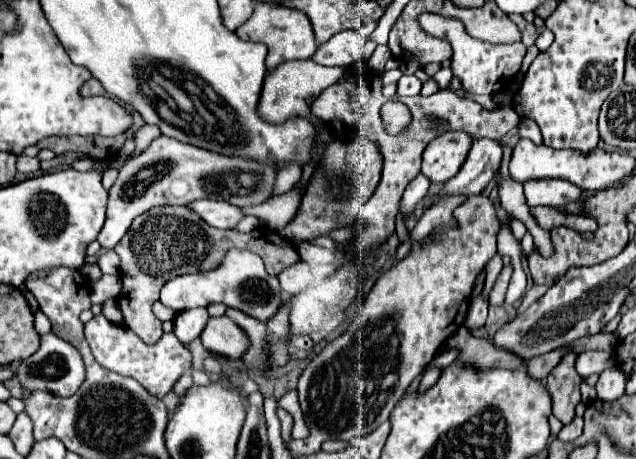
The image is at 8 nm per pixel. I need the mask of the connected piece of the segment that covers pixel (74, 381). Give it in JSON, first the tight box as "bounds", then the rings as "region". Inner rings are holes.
{"bounds":[16,332,86,398],"region":[[[48,332],[44,336],[40,336],[40,348],[38,348],[38,352],[32,354],[28,360],[24,360],[20,364],[16,374],[20,378],[22,388],[26,388],[28,392],[46,390],[46,392],[52,392],[56,396],[68,398],[68,396],[72,396],[82,386],[82,382],[86,378],[86,368],[84,368],[80,352],[72,344],[68,344],[66,340],[58,338],[56,334]]]}

